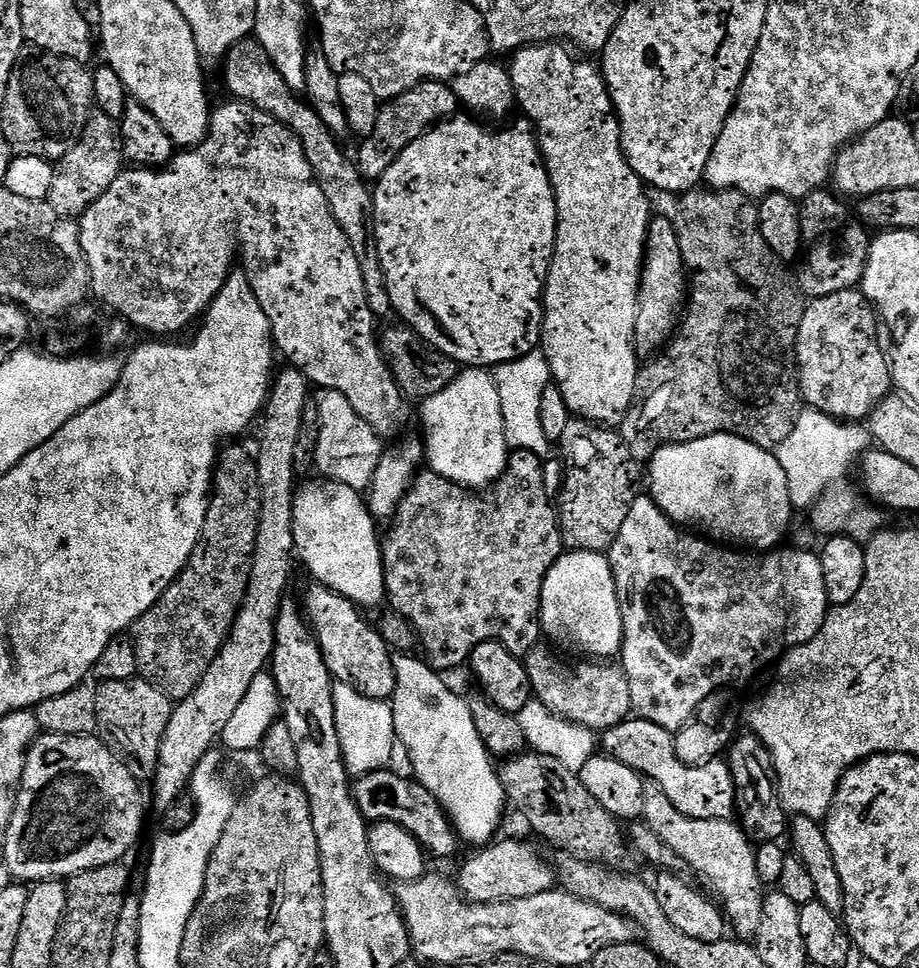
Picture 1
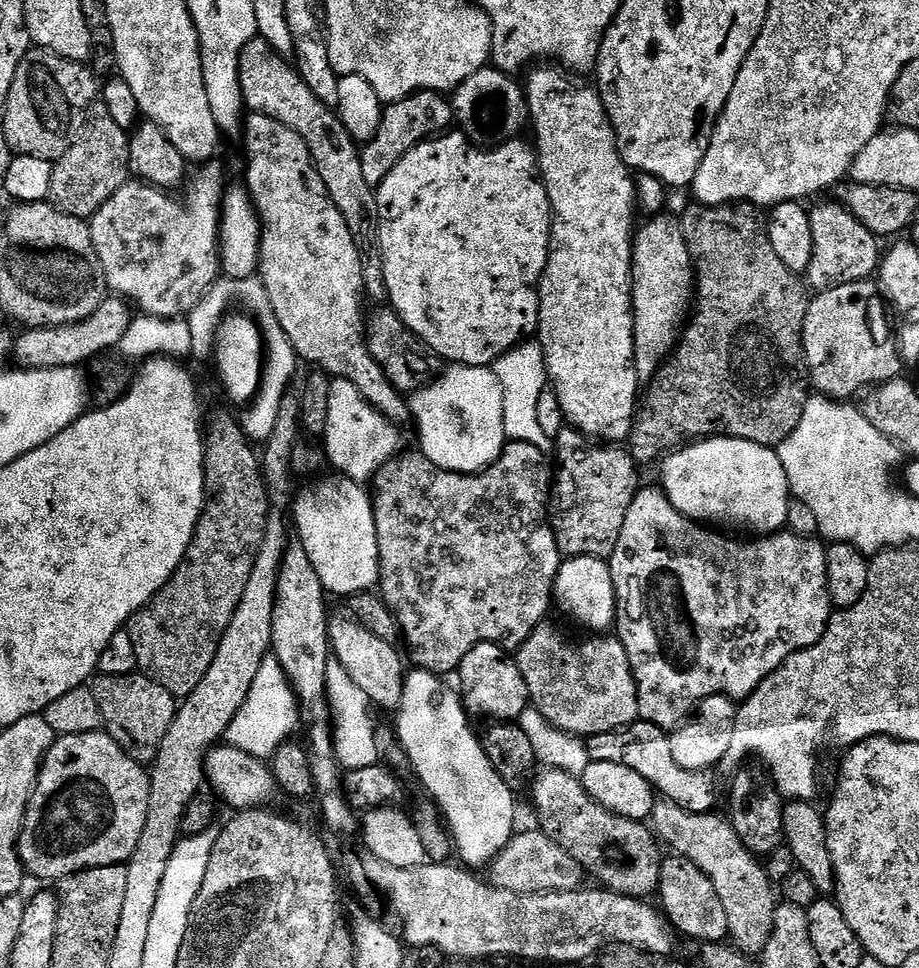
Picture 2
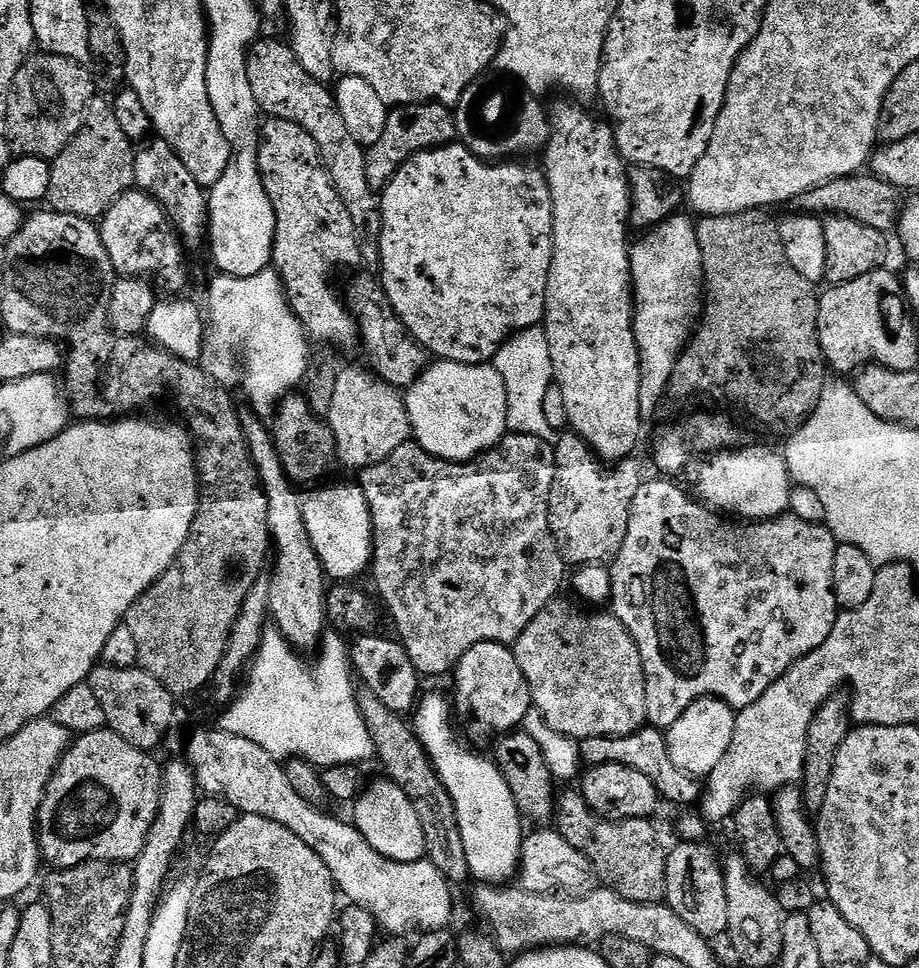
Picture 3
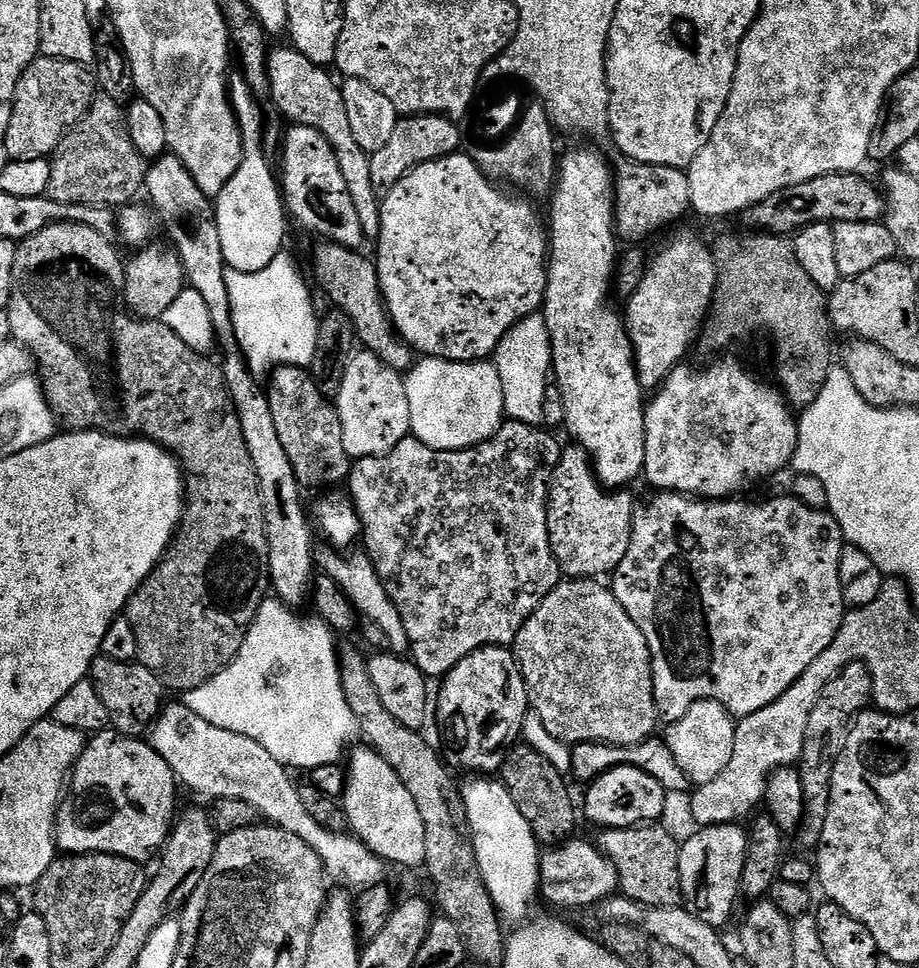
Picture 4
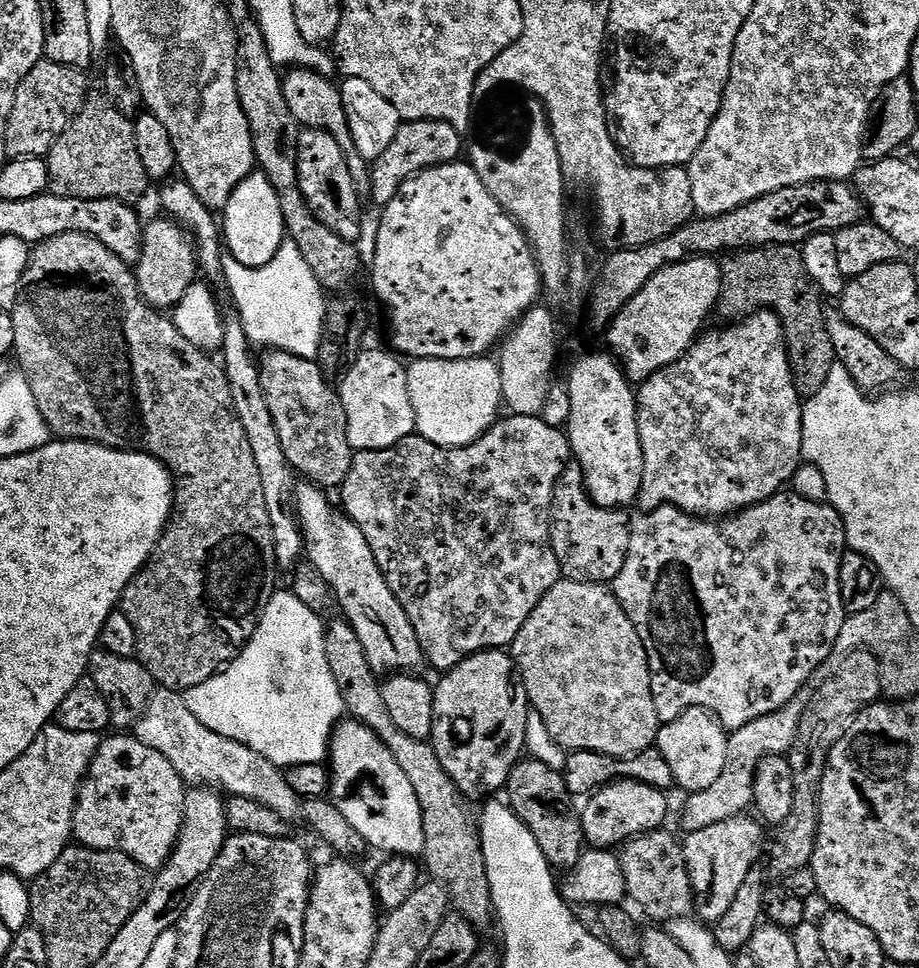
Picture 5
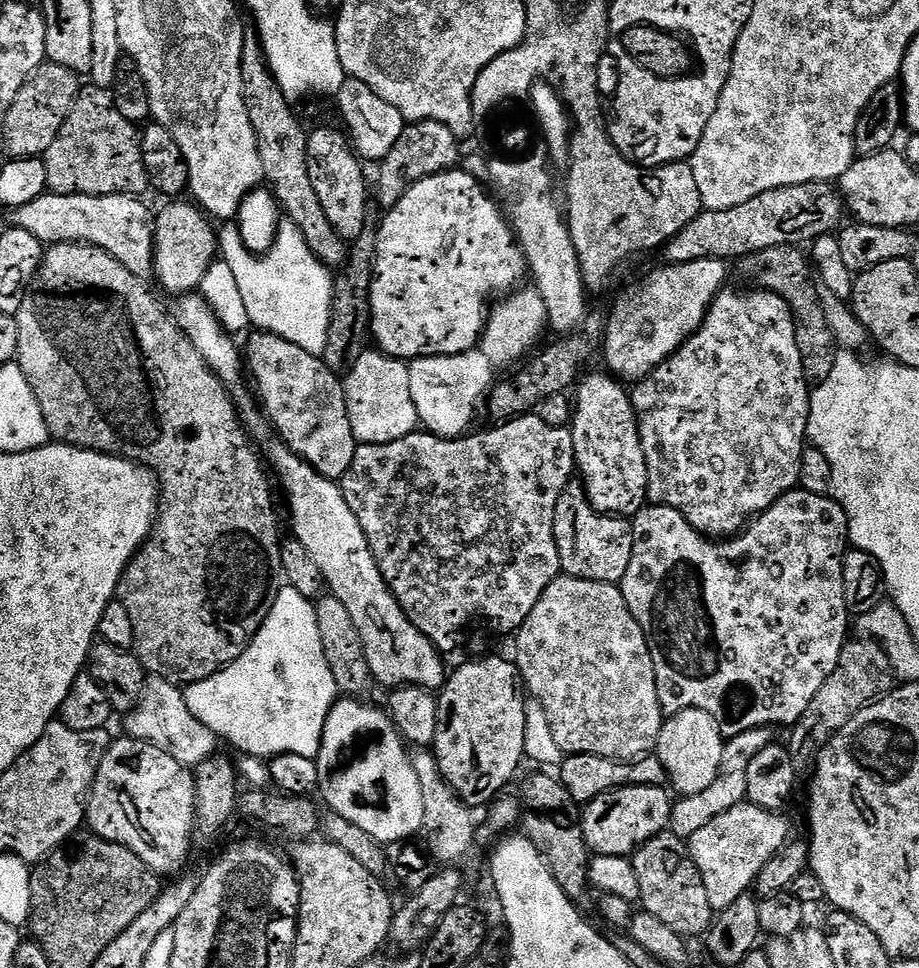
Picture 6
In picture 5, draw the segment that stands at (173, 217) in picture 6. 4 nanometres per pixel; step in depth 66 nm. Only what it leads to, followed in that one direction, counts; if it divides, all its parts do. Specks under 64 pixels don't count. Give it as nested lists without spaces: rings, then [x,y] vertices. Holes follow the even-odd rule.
[[[171,218],[152,220],[143,225],[140,258],[134,265],[142,298],[157,310],[172,310],[182,302],[186,290],[197,283],[196,246],[188,230]]]

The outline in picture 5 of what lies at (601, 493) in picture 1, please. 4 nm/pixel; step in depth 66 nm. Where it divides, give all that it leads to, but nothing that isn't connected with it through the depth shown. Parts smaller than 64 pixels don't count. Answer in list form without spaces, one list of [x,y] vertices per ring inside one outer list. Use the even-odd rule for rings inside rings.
[[[572,462],[565,468],[554,486],[552,495],[552,549],[558,558],[558,566],[563,579],[574,582],[590,582],[591,584],[611,585],[613,580],[619,580],[622,566],[626,566],[626,554],[630,550],[630,534],[632,520],[627,511],[619,508],[603,508],[592,501],[592,495],[584,481],[584,472],[580,465]]]

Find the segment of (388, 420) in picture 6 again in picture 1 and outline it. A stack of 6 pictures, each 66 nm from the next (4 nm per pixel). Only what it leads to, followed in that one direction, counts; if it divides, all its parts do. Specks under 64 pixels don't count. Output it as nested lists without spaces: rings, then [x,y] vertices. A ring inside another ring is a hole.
[[[324,390],[319,395],[320,433],[315,463],[319,475],[357,490],[371,489],[374,470],[386,447],[385,441],[361,418],[358,410],[346,402],[346,394]]]

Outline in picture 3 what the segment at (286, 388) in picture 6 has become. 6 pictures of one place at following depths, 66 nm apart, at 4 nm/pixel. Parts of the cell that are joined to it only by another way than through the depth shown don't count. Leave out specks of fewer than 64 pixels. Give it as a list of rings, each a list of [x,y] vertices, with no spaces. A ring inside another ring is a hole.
[[[292,392],[279,402],[272,418],[271,433],[279,457],[282,458],[283,468],[293,485],[315,485],[339,463],[337,443],[334,442],[332,428],[329,427],[327,421],[320,419],[315,412],[310,410],[308,401],[303,395]]]

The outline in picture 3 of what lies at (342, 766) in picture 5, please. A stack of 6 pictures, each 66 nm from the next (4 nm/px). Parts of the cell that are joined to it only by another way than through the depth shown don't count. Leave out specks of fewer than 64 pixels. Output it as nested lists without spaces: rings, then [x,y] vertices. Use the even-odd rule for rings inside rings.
[[[381,778],[367,785],[354,801],[356,828],[382,854],[398,862],[414,862],[425,859],[422,825],[415,813],[413,800],[390,779]]]

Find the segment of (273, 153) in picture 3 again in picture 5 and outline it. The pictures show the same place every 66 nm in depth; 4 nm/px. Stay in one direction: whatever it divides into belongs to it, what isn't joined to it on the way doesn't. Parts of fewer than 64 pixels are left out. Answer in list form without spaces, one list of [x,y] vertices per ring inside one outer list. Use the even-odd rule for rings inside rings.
[[[304,128],[298,138],[298,178],[300,189],[310,206],[310,210],[319,218],[323,224],[330,226],[334,234],[353,242],[359,241],[360,236],[360,196],[361,189],[356,187],[354,178],[350,174],[348,160],[344,156],[342,146],[334,142],[330,133],[323,132],[321,128]]]

